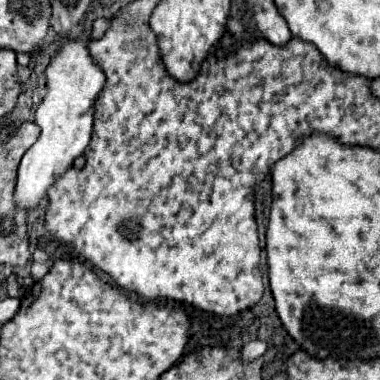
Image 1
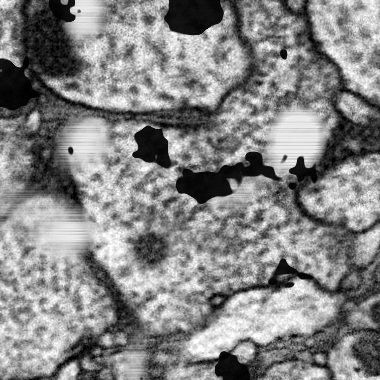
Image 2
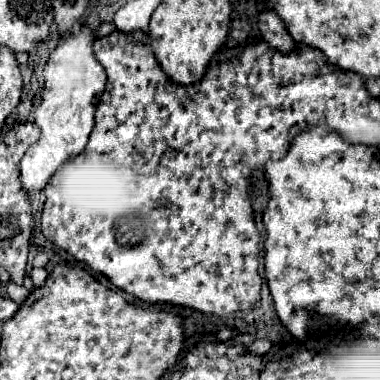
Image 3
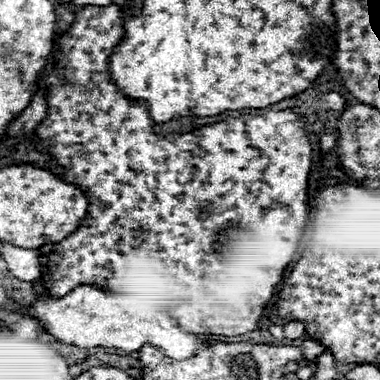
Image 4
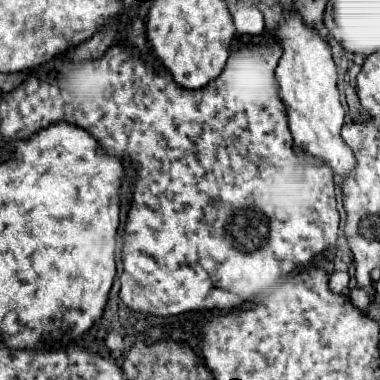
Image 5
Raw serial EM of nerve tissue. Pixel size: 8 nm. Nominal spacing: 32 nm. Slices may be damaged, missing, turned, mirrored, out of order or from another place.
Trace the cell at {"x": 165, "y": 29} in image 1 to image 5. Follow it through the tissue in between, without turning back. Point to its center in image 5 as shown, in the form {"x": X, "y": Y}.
{"x": 190, "y": 29}

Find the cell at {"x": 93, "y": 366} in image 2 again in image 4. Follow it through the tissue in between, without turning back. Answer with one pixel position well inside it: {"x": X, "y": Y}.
{"x": 311, "y": 350}

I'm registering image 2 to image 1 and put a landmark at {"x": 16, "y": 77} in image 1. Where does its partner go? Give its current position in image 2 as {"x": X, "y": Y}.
{"x": 301, "y": 364}

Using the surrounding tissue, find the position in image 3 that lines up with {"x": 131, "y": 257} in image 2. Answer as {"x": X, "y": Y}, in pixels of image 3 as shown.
{"x": 121, "y": 248}

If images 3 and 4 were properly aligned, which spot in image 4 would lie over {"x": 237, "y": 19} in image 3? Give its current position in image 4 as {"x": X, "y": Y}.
{"x": 14, "y": 159}

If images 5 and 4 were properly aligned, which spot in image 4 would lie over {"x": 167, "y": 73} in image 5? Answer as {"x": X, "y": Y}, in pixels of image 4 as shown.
{"x": 70, "y": 179}

